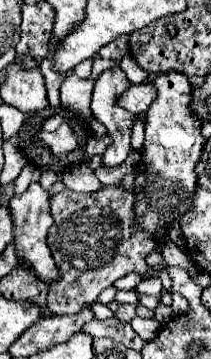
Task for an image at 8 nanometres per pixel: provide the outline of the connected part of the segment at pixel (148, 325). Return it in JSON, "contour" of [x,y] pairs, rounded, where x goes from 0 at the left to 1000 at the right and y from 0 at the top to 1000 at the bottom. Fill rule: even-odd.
{"contour":[[[630,883],[621,911],[640,916],[640,928],[659,928],[659,939],[678,950],[716,950],[754,928],[754,916],[763,916],[744,889],[678,889],[678,883]]]}

